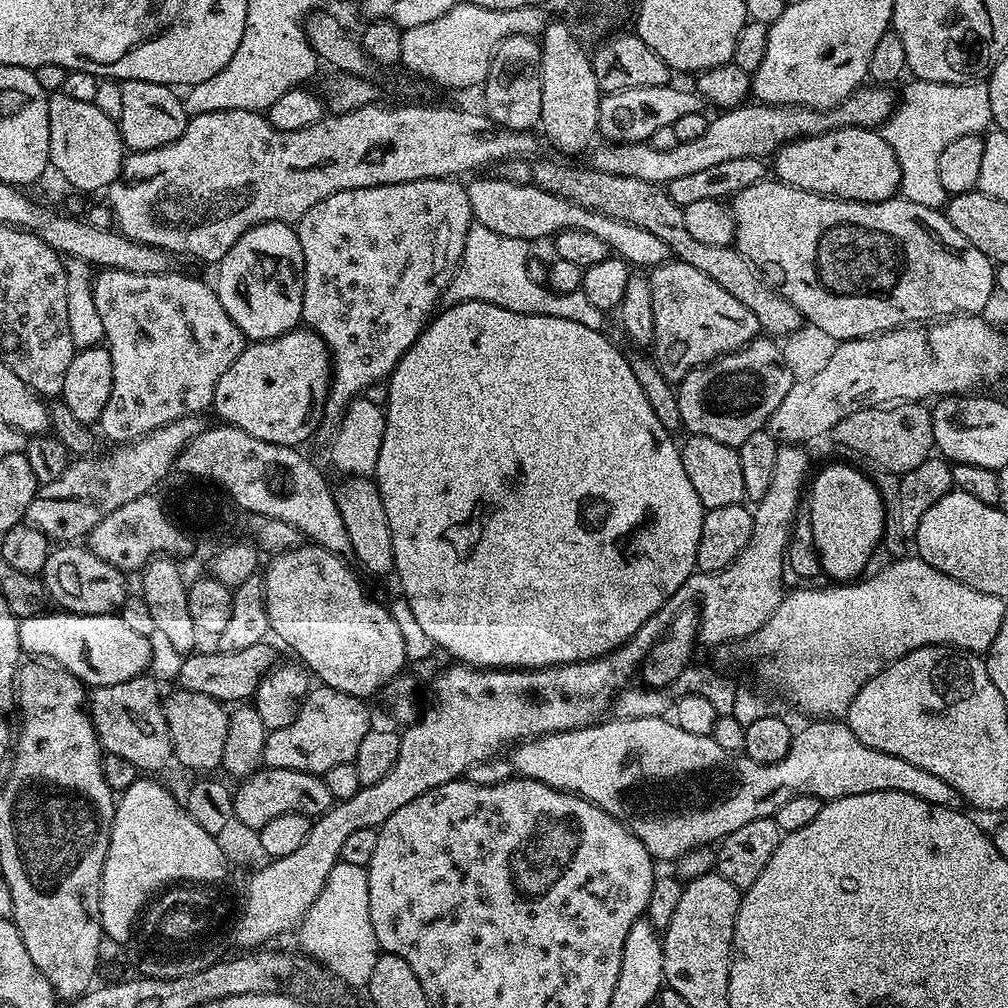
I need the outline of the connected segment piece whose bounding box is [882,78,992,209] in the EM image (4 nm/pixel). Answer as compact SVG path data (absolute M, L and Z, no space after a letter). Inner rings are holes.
M915 78L909 81L904 93L901 96L899 93L898 103L893 107L892 115L884 121L882 135L886 138L890 150L894 150L894 158L898 158L898 170L901 171L899 195L910 202L918 202L918 206L943 209L950 199L950 193L938 179L938 158L942 158L942 150L946 150L950 142L983 133L992 124L988 86L984 82L943 84Z

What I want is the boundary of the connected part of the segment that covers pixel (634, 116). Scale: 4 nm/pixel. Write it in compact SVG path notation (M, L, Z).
M666 83L601 95L599 135L613 144L642 144L651 141L652 135L662 130L662 126L672 126L678 118L701 111L702 101L695 91L672 87L671 83Z

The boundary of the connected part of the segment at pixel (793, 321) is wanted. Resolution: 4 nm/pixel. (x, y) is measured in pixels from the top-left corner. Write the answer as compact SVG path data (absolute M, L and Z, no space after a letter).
M525 158L523 160L506 160L502 164L503 179L515 184L533 184L550 194L558 194L570 202L595 212L606 214L610 218L618 218L622 222L630 222L630 226L642 226L649 234L655 234L666 242L669 253L684 264L694 266L694 270L702 270L706 278L714 278L718 286L726 290L746 306L758 318L761 333L772 338L785 338L791 332L798 331L802 325L802 317L794 306L782 294L778 294L765 282L764 277L734 246L709 246L706 242L698 242L698 238L690 235L686 226L684 209L670 198L667 187L646 182L642 178L630 178L622 174L606 174L598 172L590 166L570 168L566 164L558 164L554 160L541 158Z

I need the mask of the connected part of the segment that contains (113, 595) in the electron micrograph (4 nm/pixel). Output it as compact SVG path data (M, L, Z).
M88 546L53 547L48 553L42 579L51 603L65 612L75 612L77 616L110 616L119 613L124 599L130 594L129 577L110 562L98 558L98 554L94 554Z

